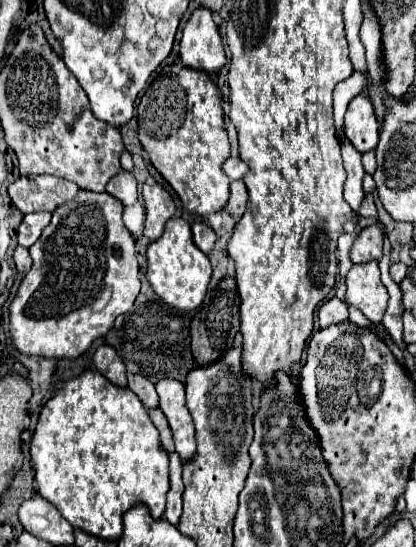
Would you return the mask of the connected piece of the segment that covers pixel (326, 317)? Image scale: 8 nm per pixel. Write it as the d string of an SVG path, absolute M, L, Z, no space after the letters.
M332 297L330 301L326 301L320 309L318 309L318 323L320 327L328 327L332 323L340 323L348 319L348 303Z

